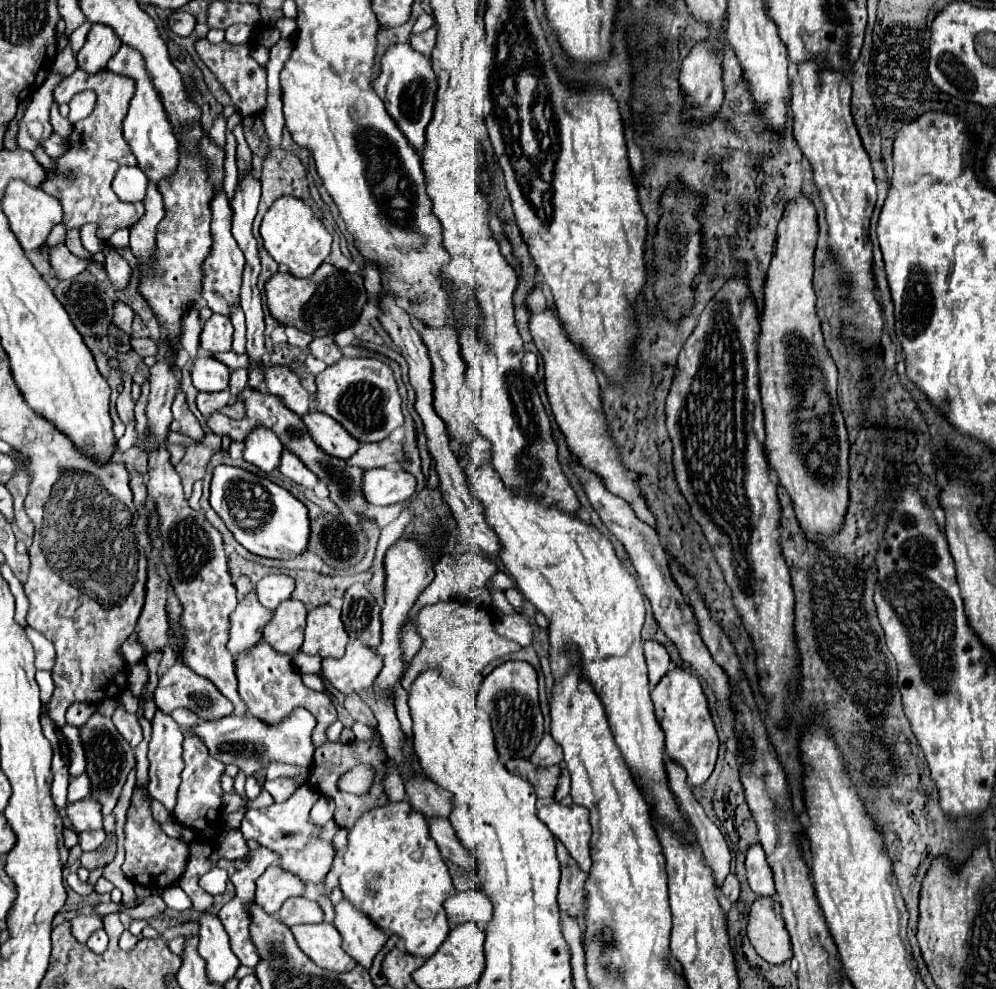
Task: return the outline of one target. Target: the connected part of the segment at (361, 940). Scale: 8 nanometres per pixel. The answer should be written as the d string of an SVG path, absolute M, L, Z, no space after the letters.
M342 900L338 906L334 906L336 918L334 926L342 936L342 948L346 954L350 954L360 966L366 970L372 966L374 956L380 952L380 948L386 944L388 936L378 930L368 916L352 908L350 902Z

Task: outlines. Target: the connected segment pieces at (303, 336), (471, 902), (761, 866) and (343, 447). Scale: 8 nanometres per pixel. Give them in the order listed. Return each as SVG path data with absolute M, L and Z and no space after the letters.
M292 326L286 328L286 336L288 336L288 344L298 346L298 348L306 348L312 342L310 334L306 334L306 332L298 330L298 328L292 328Z
M480 890L456 892L444 902L450 926L464 922L488 922L492 918L492 902Z
M752 844L746 852L746 874L750 888L760 896L774 894L774 874L766 862L766 854L760 844Z
M308 412L306 416L302 416L302 420L310 430L314 442L330 456L348 460L360 448L360 442L356 442L356 438L352 438L352 434L344 430L344 426L322 412Z

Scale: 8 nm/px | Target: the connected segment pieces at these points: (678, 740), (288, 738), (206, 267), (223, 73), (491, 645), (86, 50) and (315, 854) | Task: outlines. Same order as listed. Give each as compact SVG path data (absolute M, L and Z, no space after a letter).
M682 670L668 672L652 690L652 702L656 718L666 734L666 754L672 762L686 770L690 786L702 786L710 778L716 764L718 736L698 678Z
M296 708L278 724L262 722L250 714L246 716L226 716L214 722L200 722L192 728L194 734L198 734L204 744L208 746L210 754L224 762L224 764L236 764L246 776L254 776L256 770L266 770L272 762L280 764L292 764L292 766L310 766L314 744L312 744L312 730L316 726L316 718L304 710Z
M216 192L212 202L210 202L210 210L212 210L212 250L208 254L208 258L202 264L202 288L200 294L206 300L206 304L210 306L212 312L224 314L228 316L228 306L230 304L238 304L240 298L240 274L244 268L244 254L242 250L236 246L236 240L232 238L230 232L230 224L232 224L232 210L230 210L230 202L226 198L226 192Z
M206 38L199 40L196 50L200 54L201 60L216 74L216 78L224 84L228 90L234 106L242 112L242 116L260 116L266 108L266 94L268 94L268 84L266 84L266 68L262 68L252 56L252 42L246 44L231 44L220 42L212 44Z
M458 600L438 602L432 606L424 606L418 612L418 632L424 638L422 650L412 660L410 670L406 672L406 690L410 692L410 684L428 668L440 670L442 678L448 678L448 682L456 686L470 684L486 664L492 660L518 652L520 646L500 634L496 634L494 628L494 614L488 606L468 606Z
M92 24L86 44L78 52L76 60L82 70L88 74L96 74L106 68L106 62L116 54L116 50L122 46L120 38L116 38L116 32L110 26Z
M302 784L292 798L272 804L266 808L250 808L242 820L242 834L244 838L254 838L260 846L280 854L282 870L296 874L304 884L318 884L326 878L334 862L334 844L328 840L320 840L320 826L310 822L310 810L318 802L320 794L312 790L308 784Z

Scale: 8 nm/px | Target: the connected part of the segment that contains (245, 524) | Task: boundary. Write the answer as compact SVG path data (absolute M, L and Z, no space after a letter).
M220 464L212 470L210 506L224 520L234 538L252 554L290 560L308 544L308 510L288 490L248 470Z

